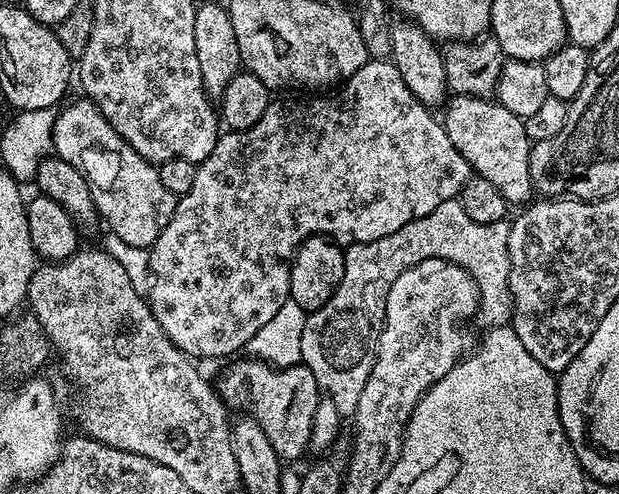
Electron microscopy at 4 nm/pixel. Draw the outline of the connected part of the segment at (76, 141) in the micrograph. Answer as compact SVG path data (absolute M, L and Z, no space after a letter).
M90 98L80 99L80 102L68 101L56 113L51 137L54 157L71 162L85 176L98 217L107 221L107 230L112 235L129 245L150 248L157 236L161 236L165 224L169 224L177 196L161 184L158 165L133 152Z

